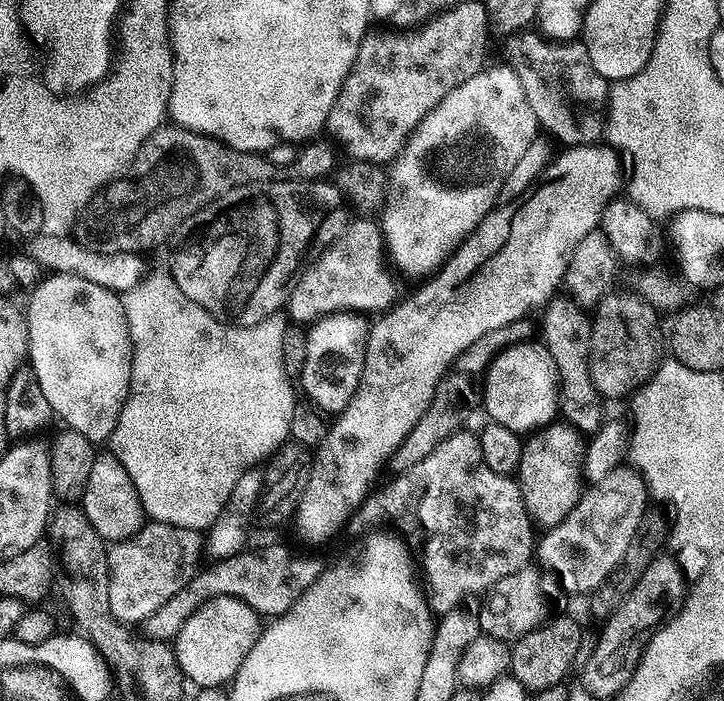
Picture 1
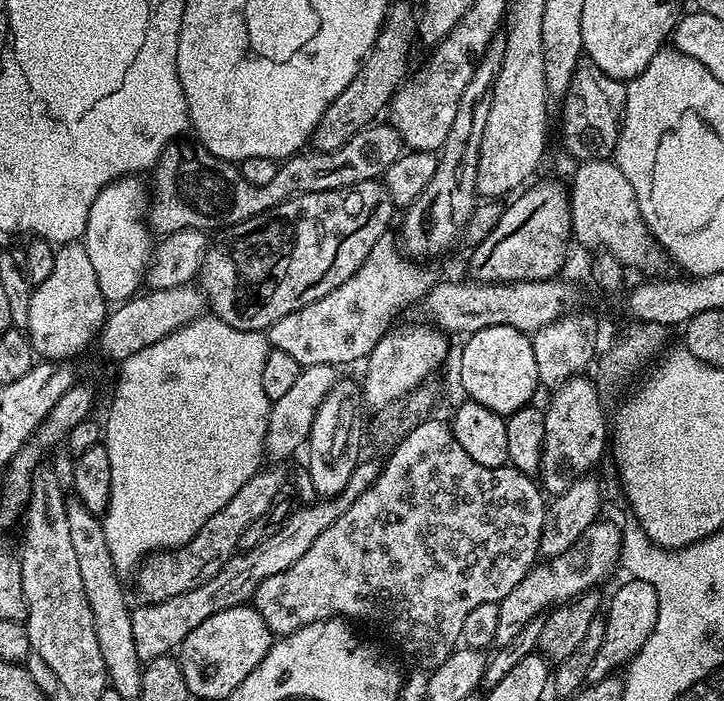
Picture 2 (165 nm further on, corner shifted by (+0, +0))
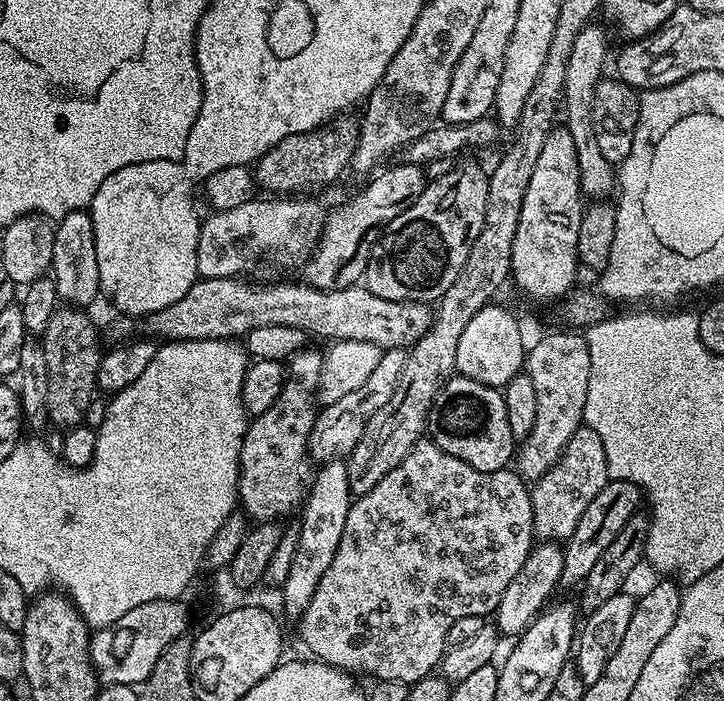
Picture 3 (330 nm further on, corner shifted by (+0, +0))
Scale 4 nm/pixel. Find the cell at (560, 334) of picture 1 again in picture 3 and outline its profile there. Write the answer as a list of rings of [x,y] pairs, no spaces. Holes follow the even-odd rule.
[[[581,426],[570,438],[570,442],[566,442],[558,463],[542,479],[531,485],[535,535],[544,542],[567,540],[570,534],[574,534],[574,526],[578,522],[578,518],[582,518],[586,506],[590,506],[590,502],[594,502],[594,494],[598,494],[598,490],[602,490],[602,486],[606,486],[608,482],[607,456],[606,449],[602,446],[602,438],[598,438],[598,434],[594,434],[592,428]]]

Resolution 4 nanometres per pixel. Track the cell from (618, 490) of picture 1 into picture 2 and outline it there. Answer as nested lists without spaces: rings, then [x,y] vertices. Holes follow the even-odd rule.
[[[605,518],[597,519],[595,524],[585,530],[582,538],[566,550],[566,554],[558,554],[551,557],[547,562],[539,566],[533,566],[506,594],[506,598],[500,601],[496,610],[496,635],[494,637],[497,645],[509,644],[526,626],[526,622],[537,619],[541,614],[547,613],[549,609],[558,604],[567,604],[576,596],[581,596],[584,592],[593,591],[612,572],[612,567],[617,567],[620,558],[620,538],[622,535],[621,525],[611,524]]]

